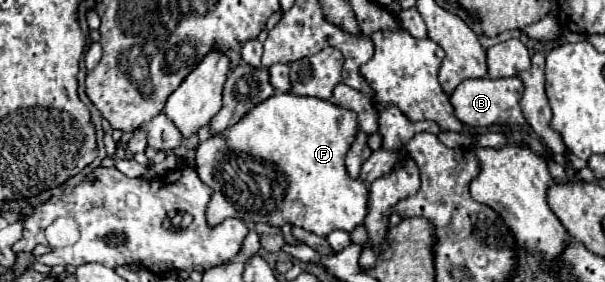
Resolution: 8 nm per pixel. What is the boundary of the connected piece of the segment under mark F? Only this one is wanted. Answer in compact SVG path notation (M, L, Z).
M275 93L263 103L255 105L245 117L223 133L211 135L201 141L195 155L195 169L199 179L213 191L207 205L207 225L217 227L225 219L243 219L247 225L265 223L271 227L281 227L285 223L303 227L321 237L343 227L353 231L365 221L367 215L367 187L347 175L345 153L353 145L357 135L357 115L349 109L337 107L331 101L317 97L301 97L295 93Z

